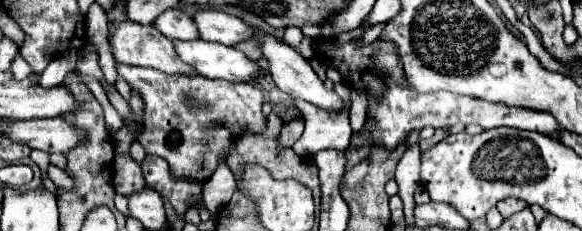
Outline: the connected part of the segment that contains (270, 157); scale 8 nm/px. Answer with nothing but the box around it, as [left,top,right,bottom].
[228,112,320,198]

